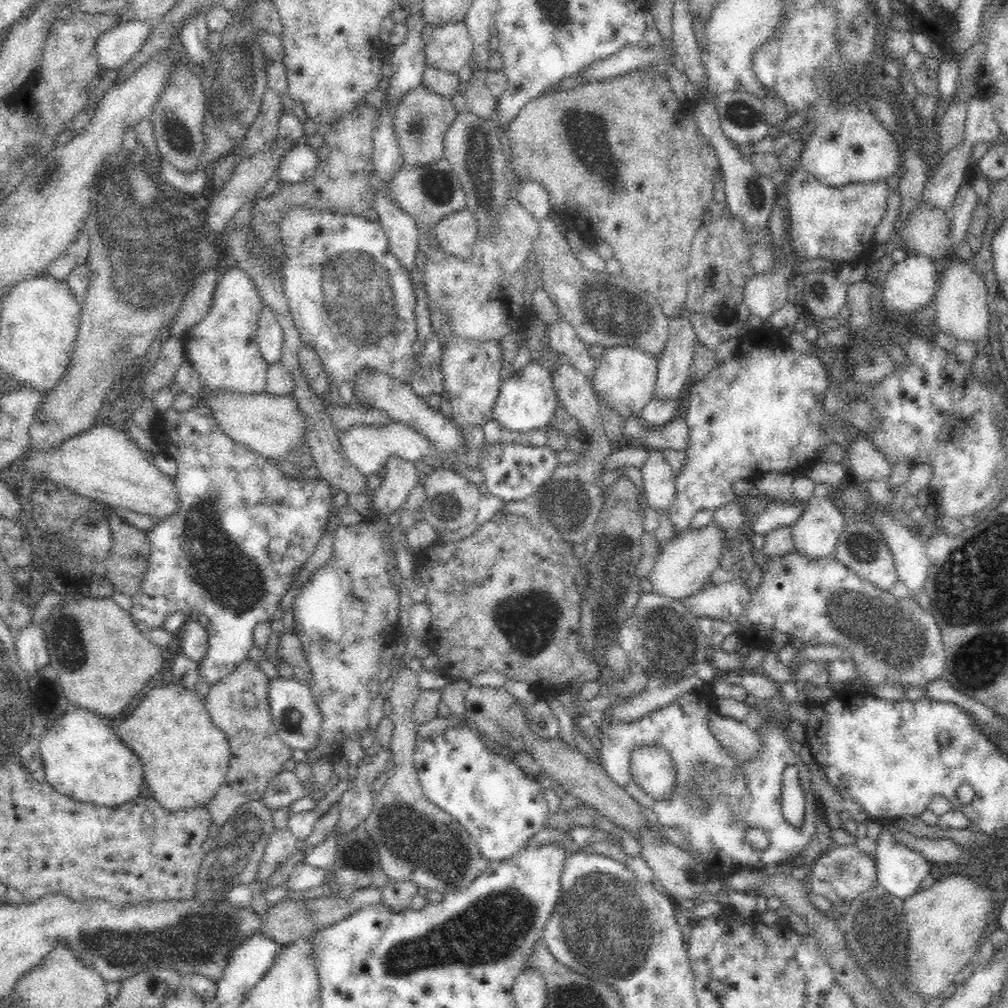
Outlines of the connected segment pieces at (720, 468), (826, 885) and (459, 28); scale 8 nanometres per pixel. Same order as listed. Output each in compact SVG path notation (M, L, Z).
M758 340L754 346L748 344L744 354L740 350L734 358L720 362L706 378L694 382L686 412L690 446L684 450L684 468L674 476L676 500L670 506L676 536L688 532L694 516L702 510L714 512L730 502L730 482L744 476L764 476L768 470L790 474L806 458L812 458L812 450L830 440L848 448L848 428L832 430L822 406L830 388L828 360L820 352L800 354L790 346Z
M834 844L822 858L818 858L816 862L812 862L812 872L808 876L808 890L812 894L820 894L826 896L834 902L834 906L838 908L834 912L834 916L838 916L838 912L848 912L850 902L866 892L868 888L878 884L878 876L876 876L876 862L874 858L870 858L868 854L864 854L860 848L854 846L838 846Z
M464 22L434 26L432 36L426 40L426 66L458 74L472 62L472 50L474 44Z

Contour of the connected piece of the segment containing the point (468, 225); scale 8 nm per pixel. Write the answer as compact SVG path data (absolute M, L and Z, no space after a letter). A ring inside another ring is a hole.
M468 208L454 212L444 220L438 220L432 226L432 234L440 242L440 248L458 258L468 260L472 256L472 246L478 234L476 216Z

